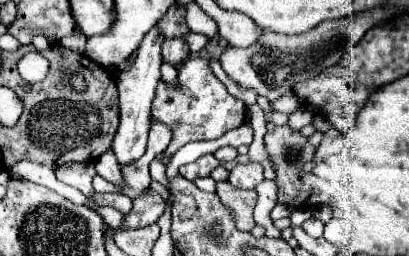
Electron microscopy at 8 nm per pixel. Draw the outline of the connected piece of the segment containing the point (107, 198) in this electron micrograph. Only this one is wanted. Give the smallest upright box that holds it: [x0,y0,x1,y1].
[93,193,133,215]

